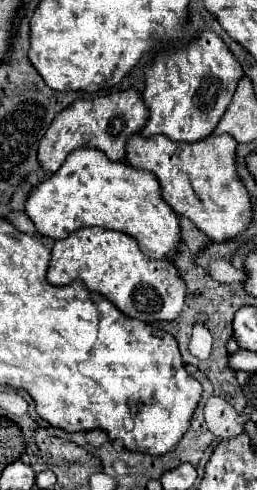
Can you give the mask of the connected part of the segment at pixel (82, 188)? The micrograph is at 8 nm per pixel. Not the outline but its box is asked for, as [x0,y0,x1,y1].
[25,148,183,260]

